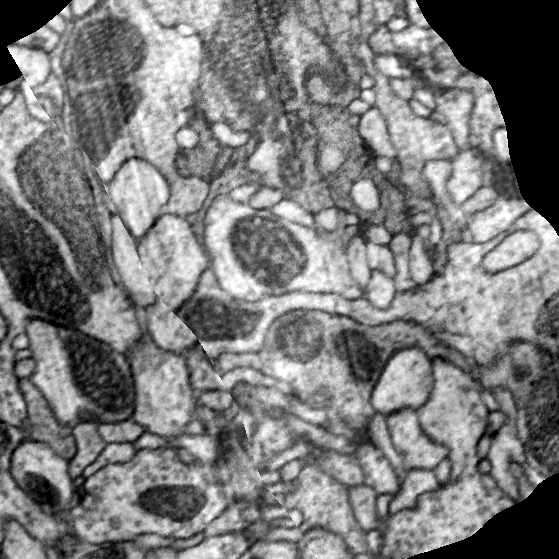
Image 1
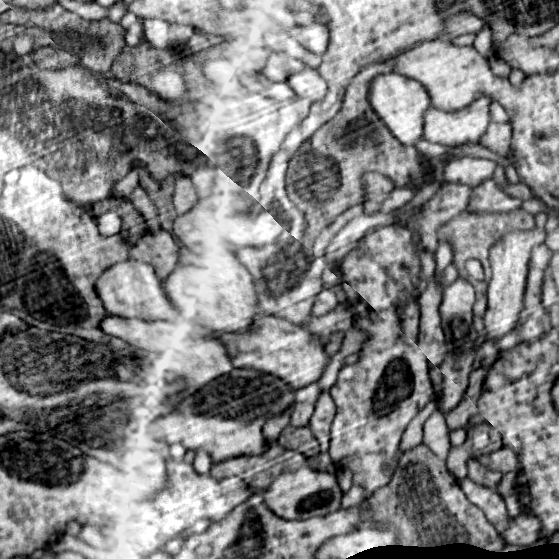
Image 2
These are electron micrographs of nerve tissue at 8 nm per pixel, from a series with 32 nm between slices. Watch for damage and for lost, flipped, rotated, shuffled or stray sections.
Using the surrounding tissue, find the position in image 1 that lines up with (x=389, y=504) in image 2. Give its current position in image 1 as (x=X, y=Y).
(x=72, y=553)

